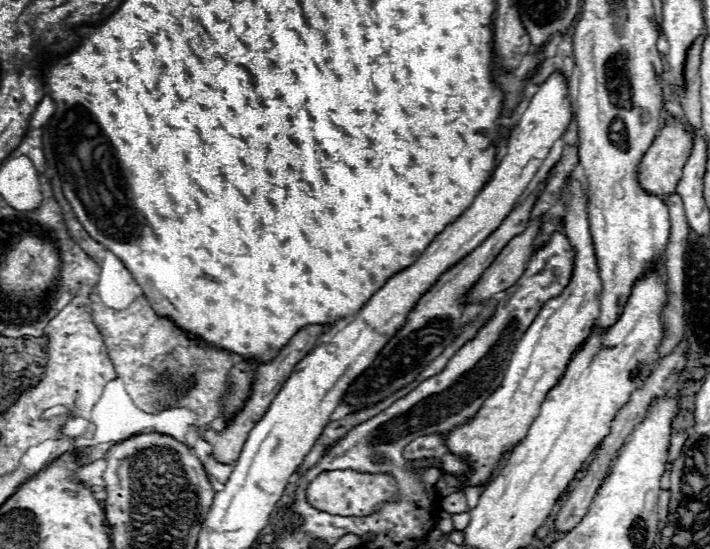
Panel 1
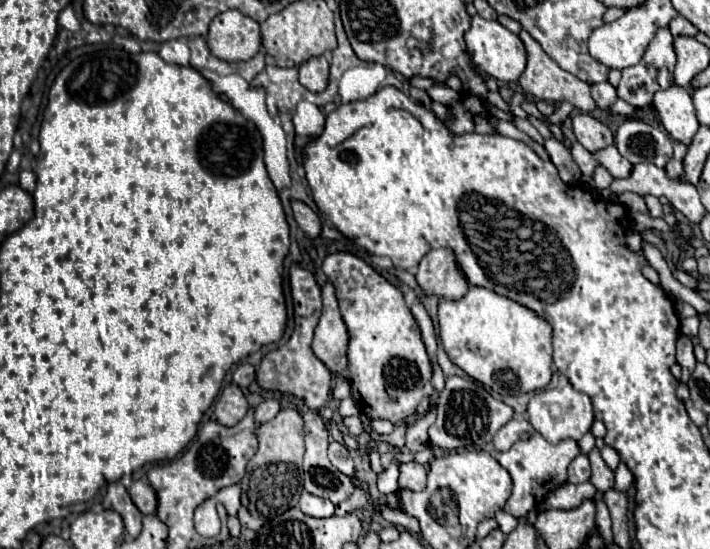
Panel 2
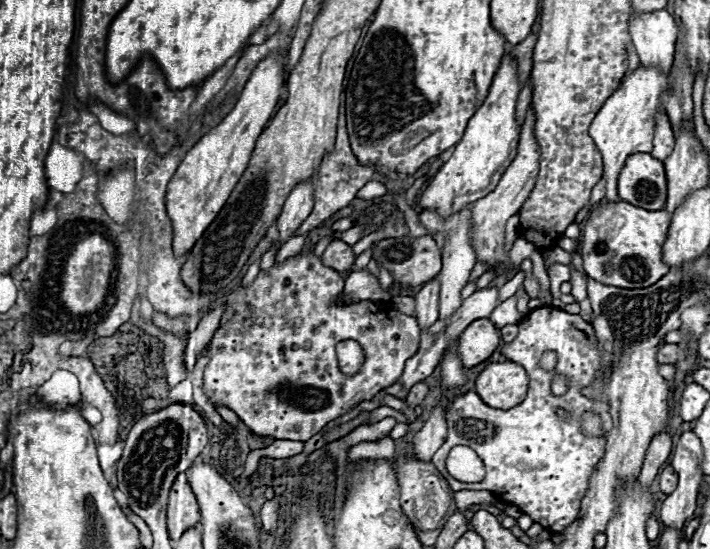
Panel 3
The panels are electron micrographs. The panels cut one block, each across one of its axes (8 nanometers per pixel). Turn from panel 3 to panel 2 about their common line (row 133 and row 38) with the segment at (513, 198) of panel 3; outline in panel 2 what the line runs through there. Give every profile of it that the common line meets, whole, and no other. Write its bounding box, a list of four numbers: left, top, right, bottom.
[520,30,596,112]

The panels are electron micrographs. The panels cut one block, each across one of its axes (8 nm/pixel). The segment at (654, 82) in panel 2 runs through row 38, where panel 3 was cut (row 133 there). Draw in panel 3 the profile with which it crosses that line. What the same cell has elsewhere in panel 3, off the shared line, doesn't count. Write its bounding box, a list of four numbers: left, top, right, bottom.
[650,112,674,160]

